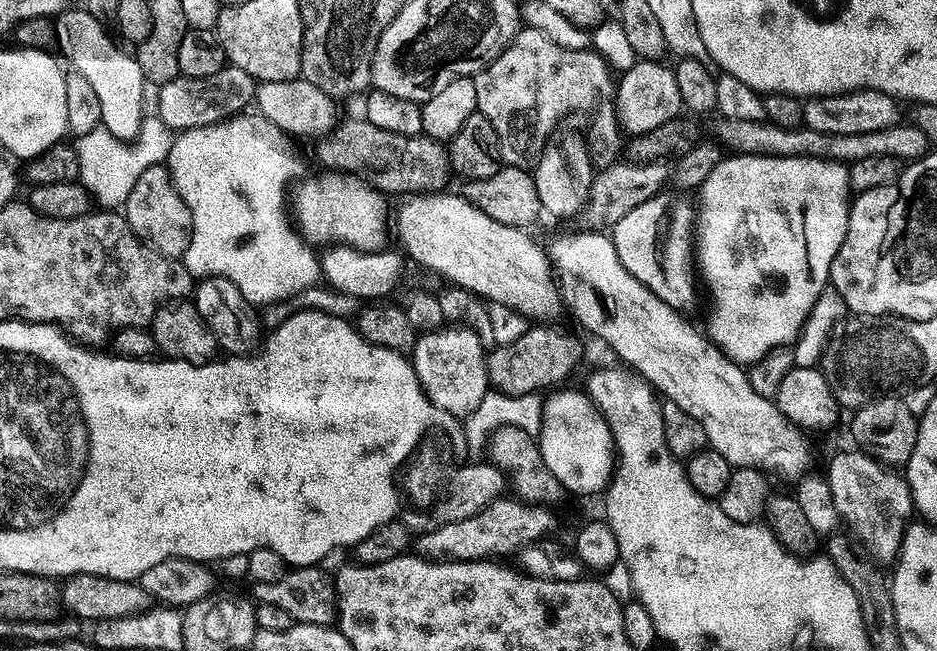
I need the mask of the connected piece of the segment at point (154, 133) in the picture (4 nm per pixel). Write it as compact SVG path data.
M155 114L145 115L140 133L131 143L114 138L114 134L110 134L102 126L90 130L90 134L77 136L74 147L80 166L79 183L84 185L85 192L94 197L95 203L96 200L100 203L97 205L101 209L123 209L126 198L130 198L130 190L134 190L134 182L142 178L142 173L150 170L150 166L167 161L173 139L172 129Z

